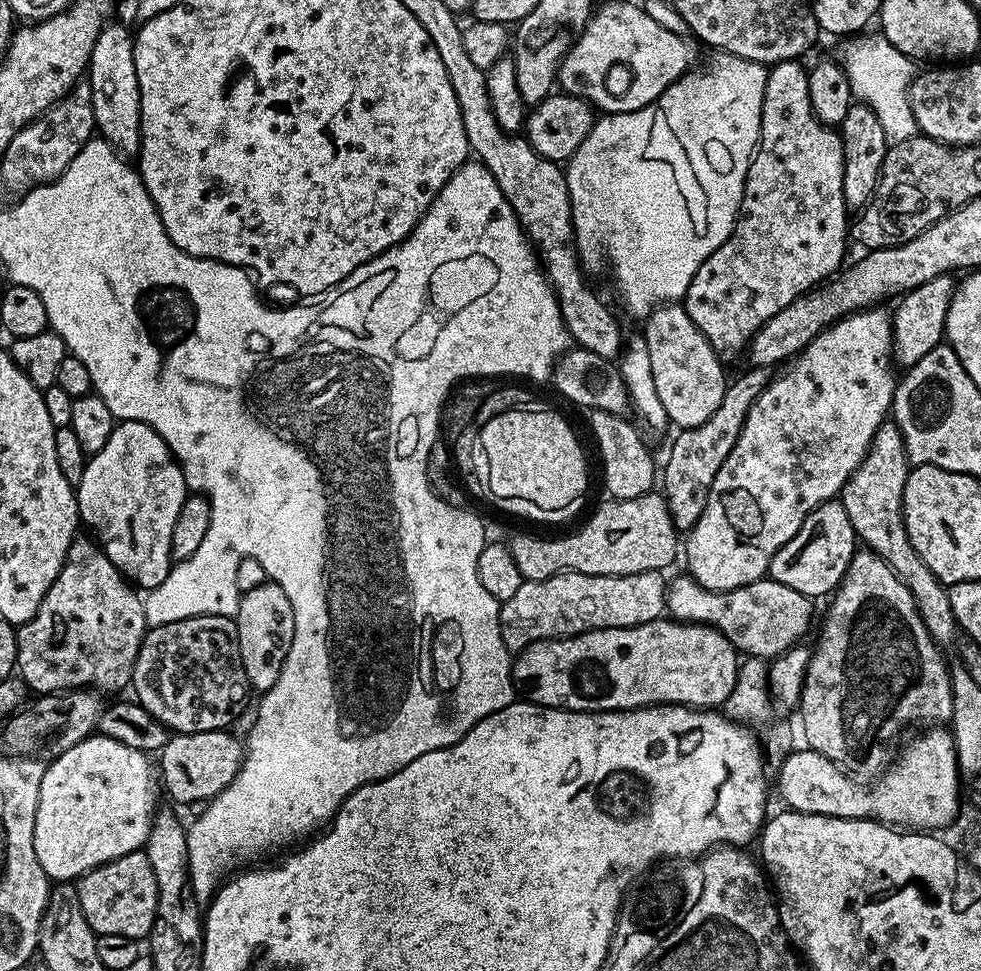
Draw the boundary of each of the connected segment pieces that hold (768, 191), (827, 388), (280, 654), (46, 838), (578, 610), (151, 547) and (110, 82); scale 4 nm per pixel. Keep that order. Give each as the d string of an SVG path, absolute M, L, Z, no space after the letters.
M799 59L783 60L768 68L766 94L762 98L760 142L757 144L755 152L752 153L752 161L746 174L744 193L740 203L740 216L736 219L736 225L730 238L726 238L726 242L722 242L722 246L718 246L718 250L714 250L714 254L710 254L710 258L706 258L706 262L702 262L702 266L698 266L698 274L694 274L682 301L686 314L690 314L690 322L694 322L694 326L698 330L702 330L702 334L706 334L706 342L710 342L716 355L721 358L736 356L739 352L741 355L751 344L753 334L766 322L770 322L770 318L774 318L774 314L778 314L778 310L790 306L790 302L794 302L804 293L812 291L813 288L823 285L829 278L835 277L845 263L844 251L847 250L848 244L850 245L850 210L844 204L844 195L842 194L842 166L844 165L842 138L835 127L823 124L814 114L814 110L810 106L809 69L803 68L800 63Z
M873 306L859 312L852 312L849 316L844 316L836 321L821 336L811 340L801 352L797 352L787 367L783 369L785 372L777 380L776 377L769 379L766 390L762 390L762 394L756 399L754 406L750 406L742 430L738 434L738 442L734 442L734 450L730 450L730 458L726 458L726 462L722 462L722 470L718 470L714 482L710 485L710 498L706 502L706 510L702 510L702 518L698 518L698 522L686 536L686 548L688 544L687 571L701 586L711 592L729 592L735 588L752 584L755 580L765 579L768 576L768 567L774 554L778 554L778 550L782 546L786 546L786 542L790 542L790 538L794 538L794 534L798 534L802 522L806 522L808 515L824 501L835 500L839 497L840 491L846 486L846 482L852 477L854 470L862 463L868 453L868 447L878 426L882 426L885 420L889 419L892 399L898 383L897 373L892 373L892 368L894 369L892 312L889 309L884 309L884 306Z
M265 582L245 591L239 597L234 617L237 626L238 650L241 652L245 676L257 693L268 692L274 682L282 679L292 650L292 631L294 630L294 610L290 598L279 586Z
M93 734L61 752L51 763L42 774L38 810L34 818L34 854L38 854L38 866L42 866L49 881L79 881L84 873L114 858L143 849L150 834L152 818L158 811L158 772L149 753L114 738Z
M563 572L545 580L525 580L514 598L500 605L500 629L502 642L509 653L519 654L539 640L561 640L583 632L603 628L637 628L646 622L661 619L666 612L666 580L660 572L643 572L625 576L587 576L577 572Z
M119 421L110 438L106 438L106 446L91 453L75 489L81 521L92 527L91 535L120 575L137 589L157 588L174 563L171 535L183 502L190 495L188 483L166 442L142 422Z
M112 20L104 25L99 32L98 40L94 42L91 57L86 69L86 82L91 86L91 109L94 110L95 129L109 145L123 155L137 155L140 150L140 91L136 72L135 39L131 31Z

